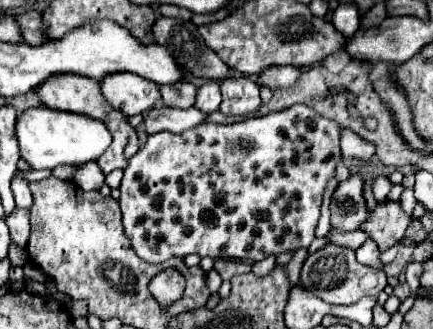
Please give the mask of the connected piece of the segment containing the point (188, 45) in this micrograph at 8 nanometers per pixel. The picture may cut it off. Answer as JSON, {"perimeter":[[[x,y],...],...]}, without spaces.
{"perimeter":[[[162,16],[154,22],[152,32],[154,32],[156,42],[166,46],[166,50],[170,50],[172,58],[180,64],[184,74],[196,76],[196,78],[202,78],[202,80],[224,80],[232,74],[230,66],[226,66],[226,62],[222,62],[222,58],[218,58],[218,54],[214,54],[214,50],[210,50],[206,46],[206,42],[202,42],[202,36],[198,34],[198,28],[192,22]]]}

